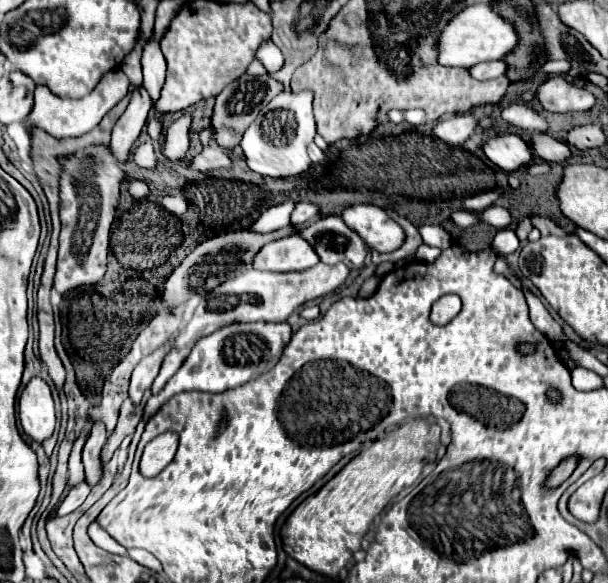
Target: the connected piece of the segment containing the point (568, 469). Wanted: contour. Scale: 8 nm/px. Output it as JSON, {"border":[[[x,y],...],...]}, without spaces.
{"border":[[[567,456],[565,460],[561,460],[561,464],[559,464],[557,468],[553,468],[553,470],[549,472],[549,476],[547,476],[547,480],[543,482],[543,486],[545,486],[547,490],[559,488],[559,486],[573,474],[573,470],[577,468],[577,464],[579,464],[579,456]]]}

